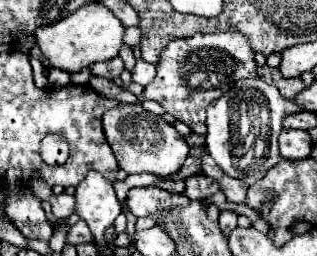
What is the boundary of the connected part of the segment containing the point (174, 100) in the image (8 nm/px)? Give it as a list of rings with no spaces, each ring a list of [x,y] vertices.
[[[240,32],[196,34],[192,38],[172,40],[156,64],[156,78],[144,86],[138,102],[154,100],[176,120],[184,122],[196,134],[206,134],[206,108],[218,96],[228,92],[238,80],[258,78],[254,50]]]

